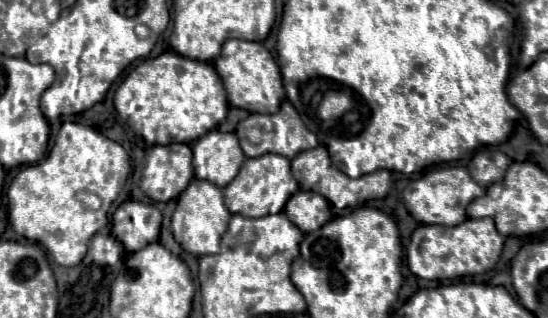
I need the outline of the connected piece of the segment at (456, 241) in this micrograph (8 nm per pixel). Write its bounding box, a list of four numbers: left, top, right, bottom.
[407,218,505,280]

